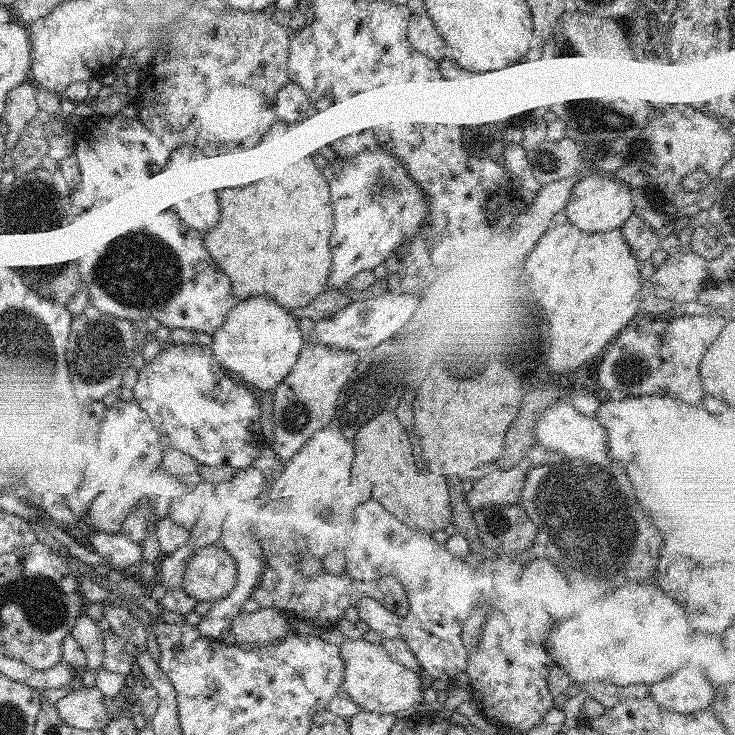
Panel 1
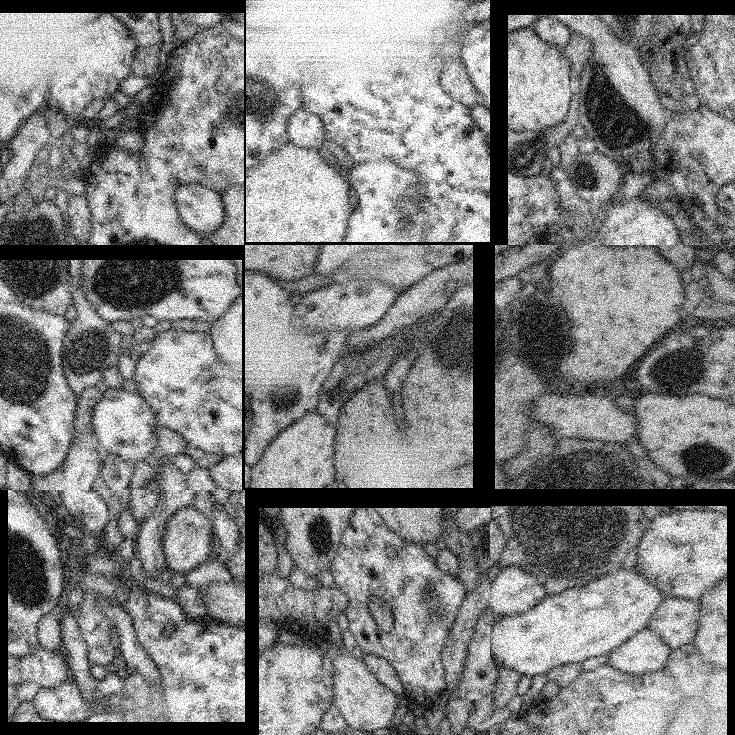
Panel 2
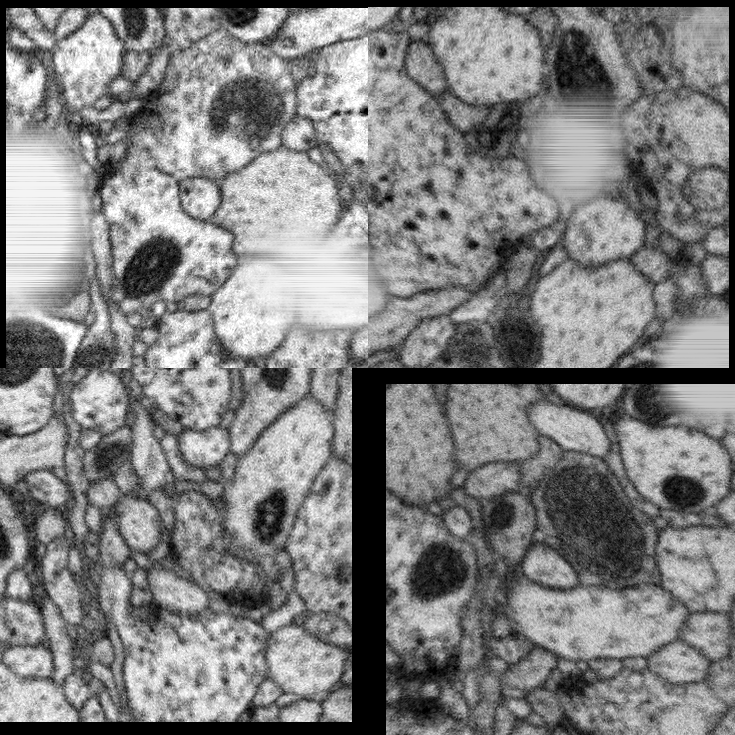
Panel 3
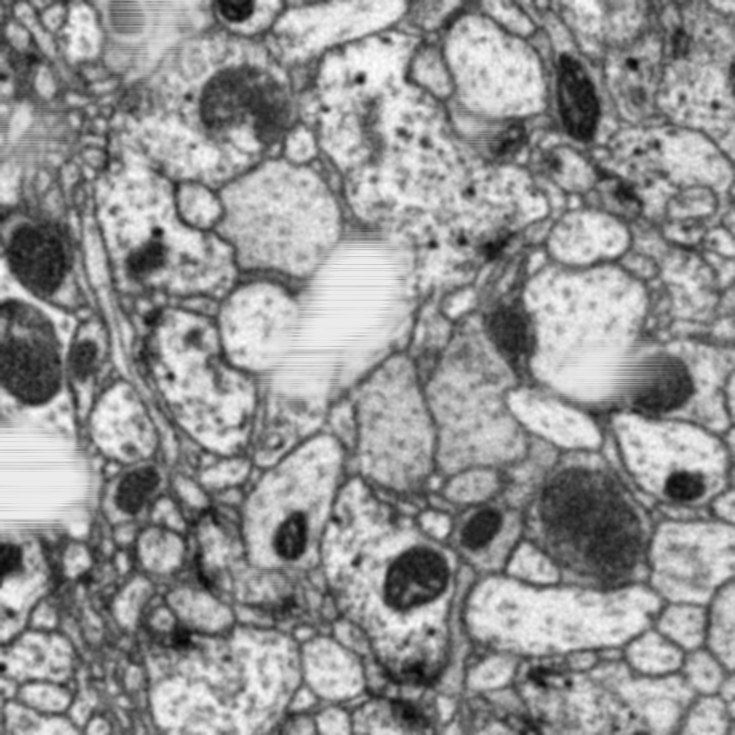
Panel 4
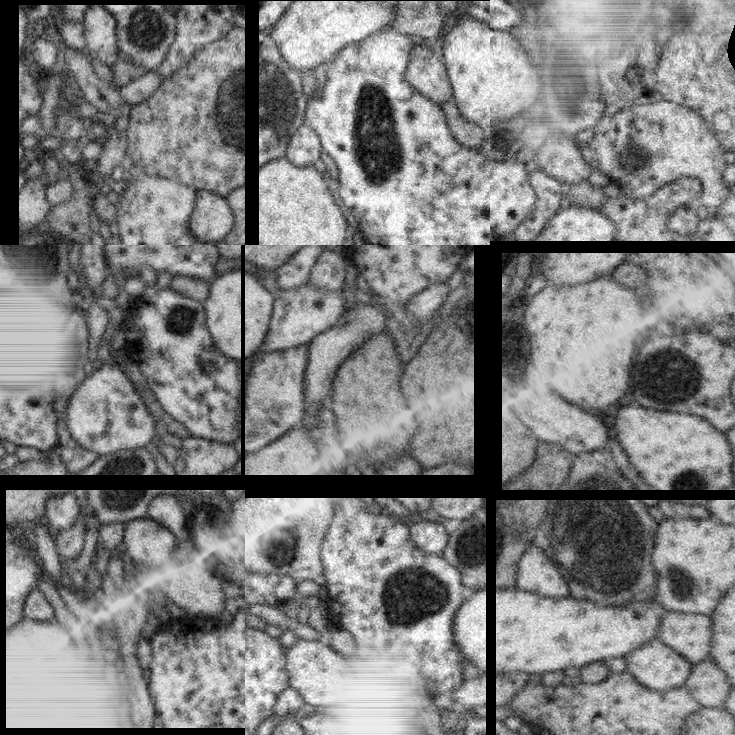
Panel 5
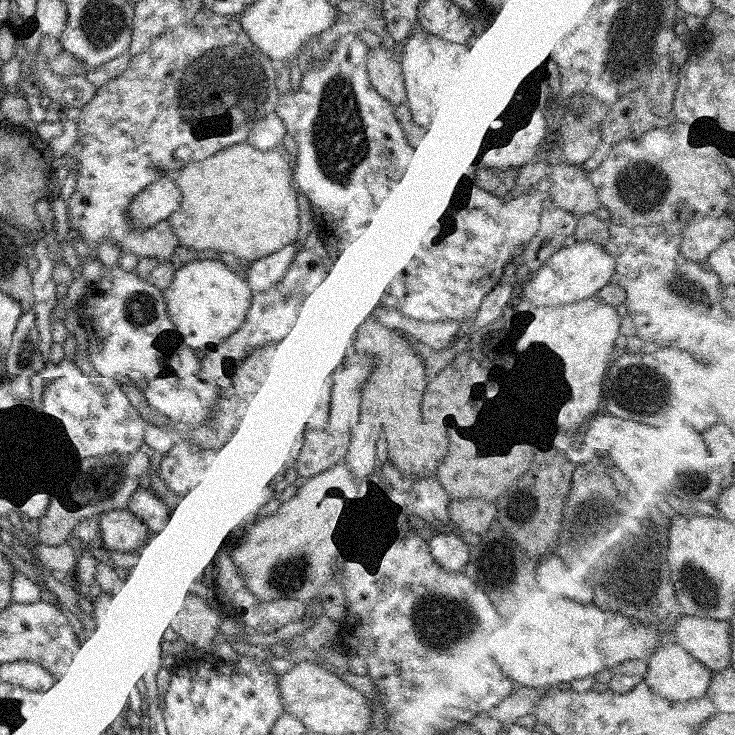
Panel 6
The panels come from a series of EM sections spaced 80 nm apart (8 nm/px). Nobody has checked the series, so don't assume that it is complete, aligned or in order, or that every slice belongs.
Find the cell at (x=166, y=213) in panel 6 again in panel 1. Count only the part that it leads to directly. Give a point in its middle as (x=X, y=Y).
(x=196, y=204)

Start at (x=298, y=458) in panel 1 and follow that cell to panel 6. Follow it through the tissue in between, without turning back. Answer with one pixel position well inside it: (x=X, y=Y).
(x=295, y=551)

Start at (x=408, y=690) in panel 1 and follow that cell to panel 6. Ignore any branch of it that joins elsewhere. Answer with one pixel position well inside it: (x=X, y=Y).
(x=310, y=693)

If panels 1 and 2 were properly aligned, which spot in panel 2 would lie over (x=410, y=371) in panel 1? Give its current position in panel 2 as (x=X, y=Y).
(x=402, y=355)

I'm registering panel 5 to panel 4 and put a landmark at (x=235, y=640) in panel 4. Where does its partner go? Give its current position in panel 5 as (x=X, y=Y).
(x=239, y=625)

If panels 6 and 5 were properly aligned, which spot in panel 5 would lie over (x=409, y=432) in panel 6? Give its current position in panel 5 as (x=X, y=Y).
(x=361, y=411)

